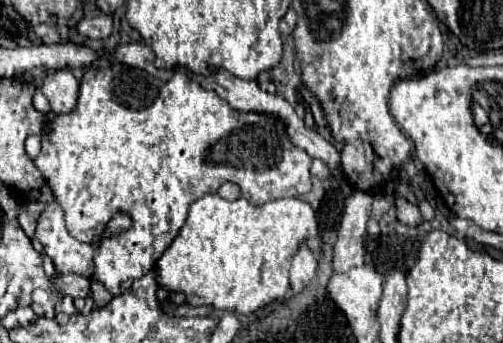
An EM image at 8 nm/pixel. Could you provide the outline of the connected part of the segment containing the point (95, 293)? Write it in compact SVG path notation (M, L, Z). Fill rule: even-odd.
M92 281L92 297L94 297L96 307L104 307L112 301L112 295L108 293L108 289L100 281Z

